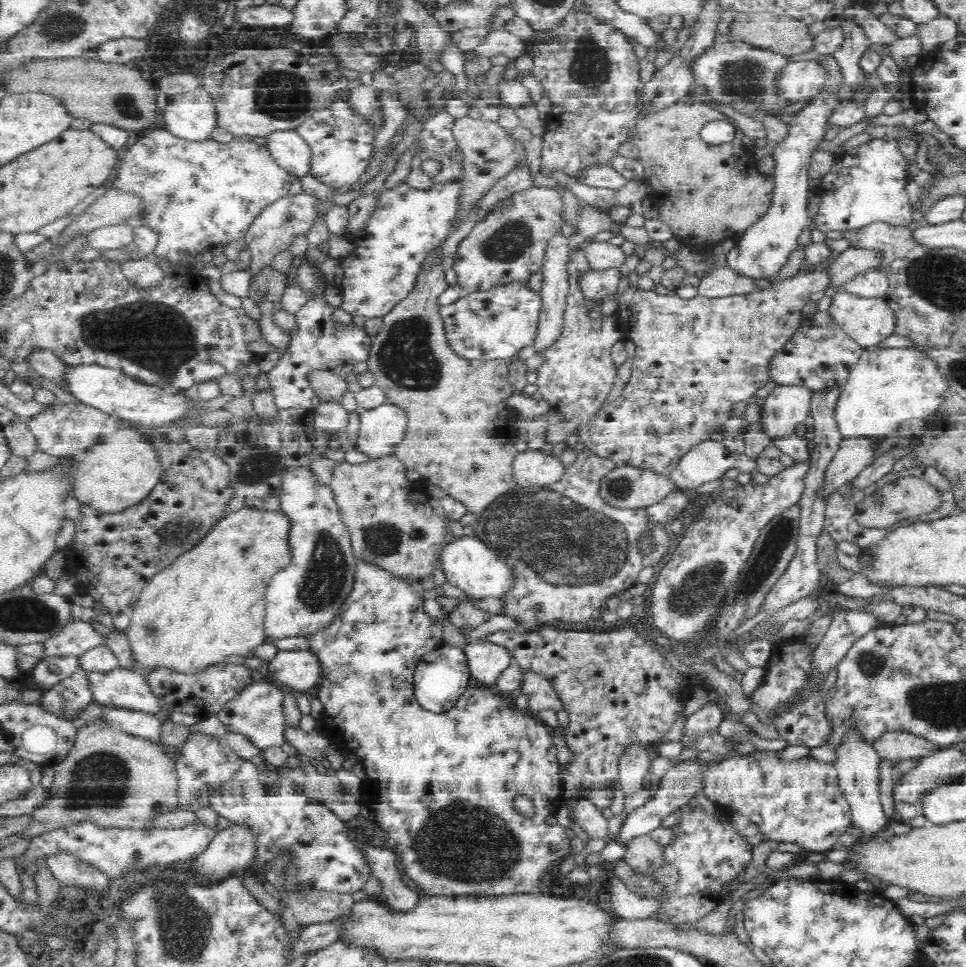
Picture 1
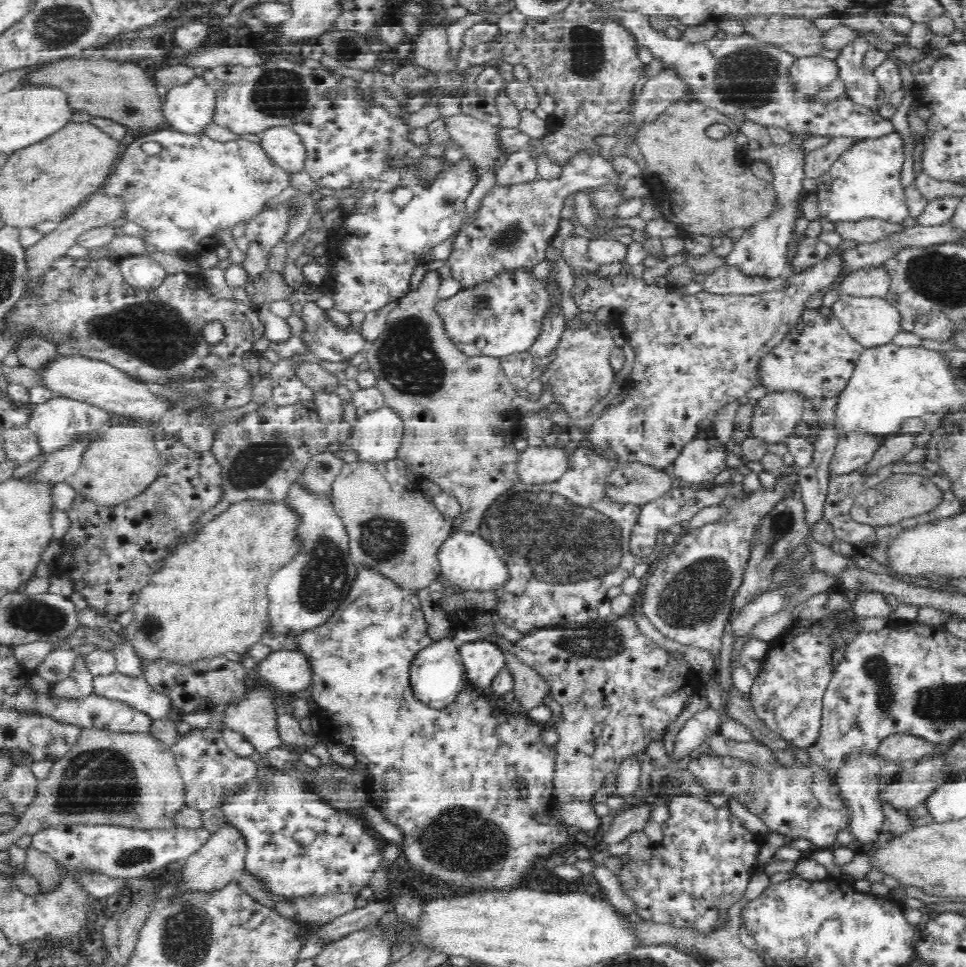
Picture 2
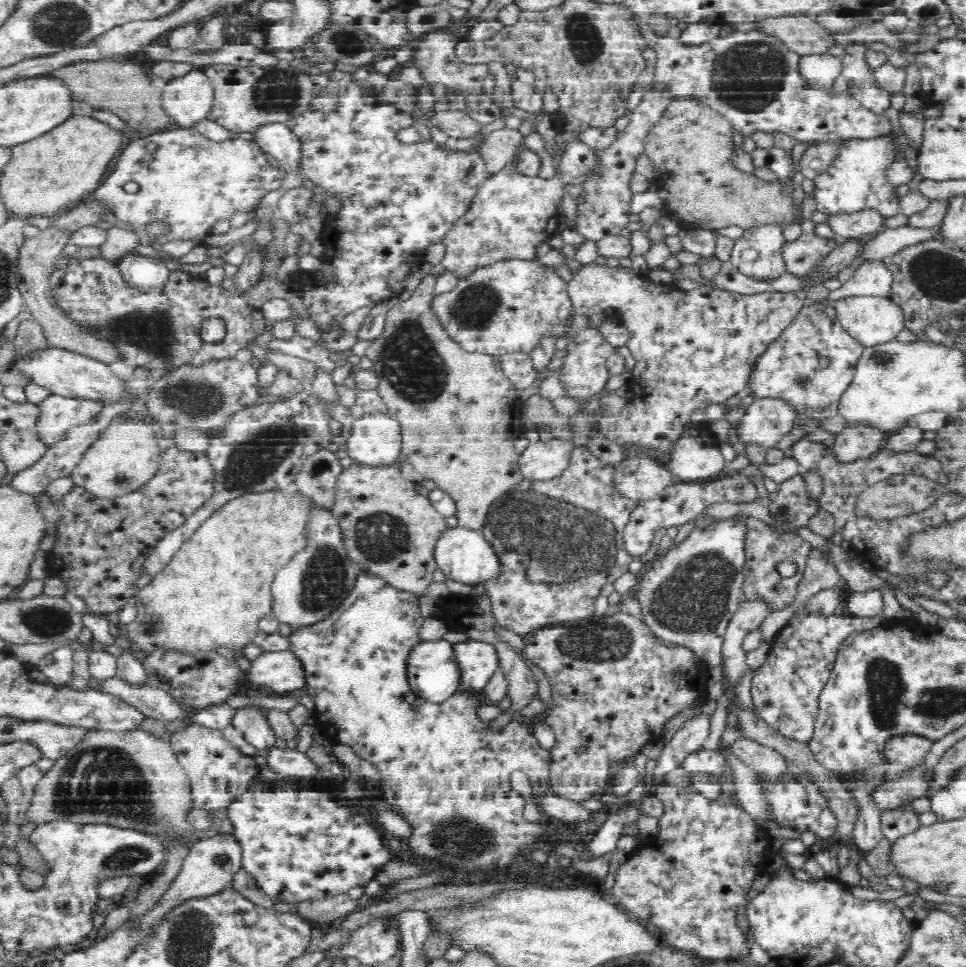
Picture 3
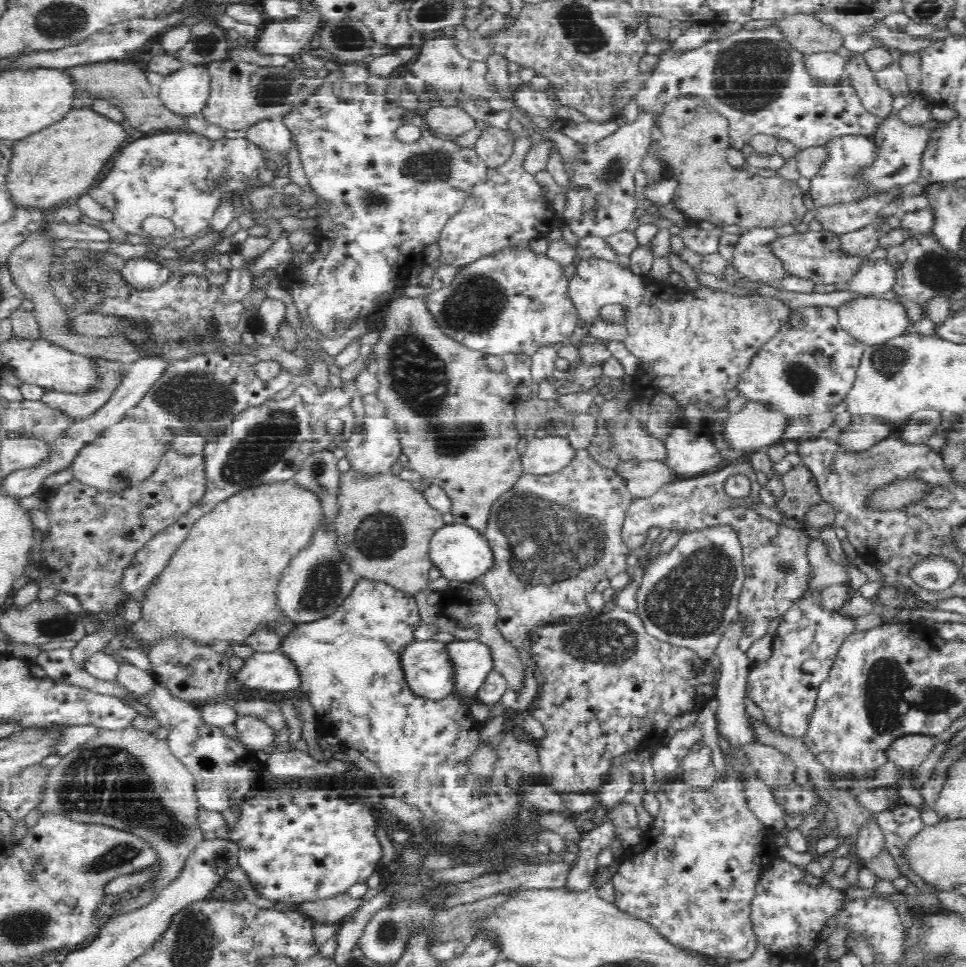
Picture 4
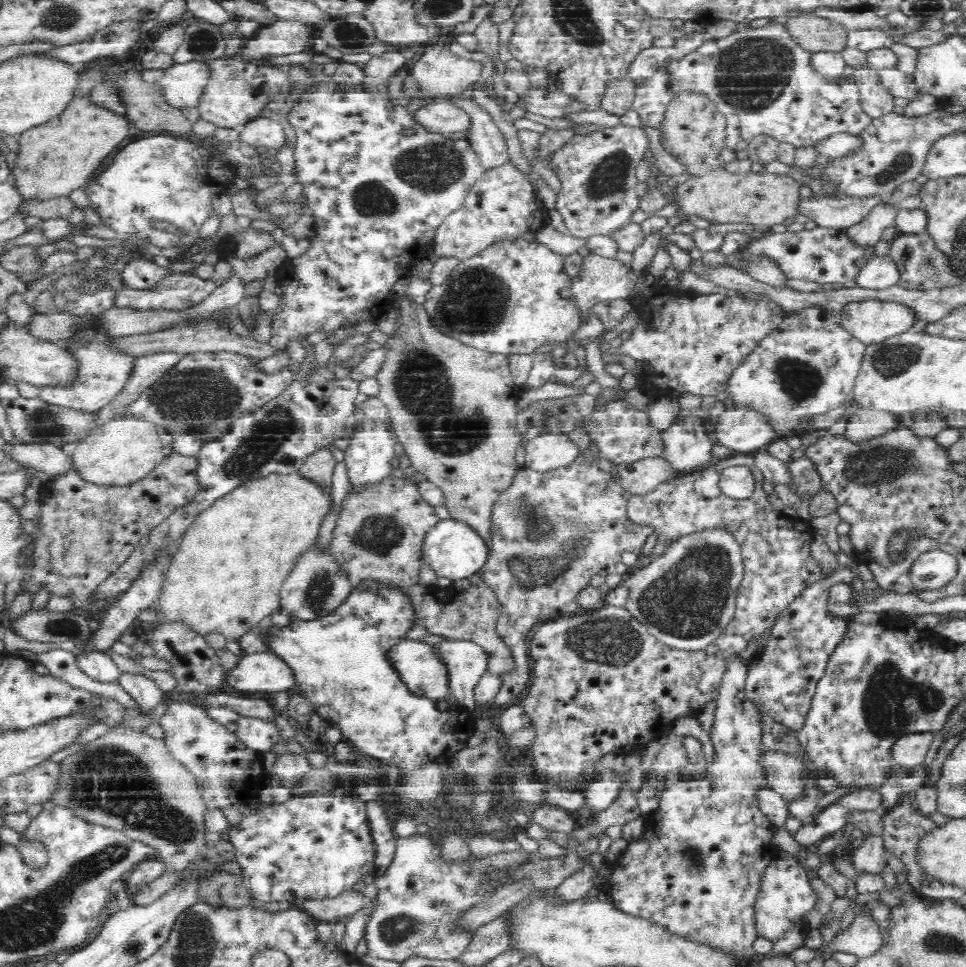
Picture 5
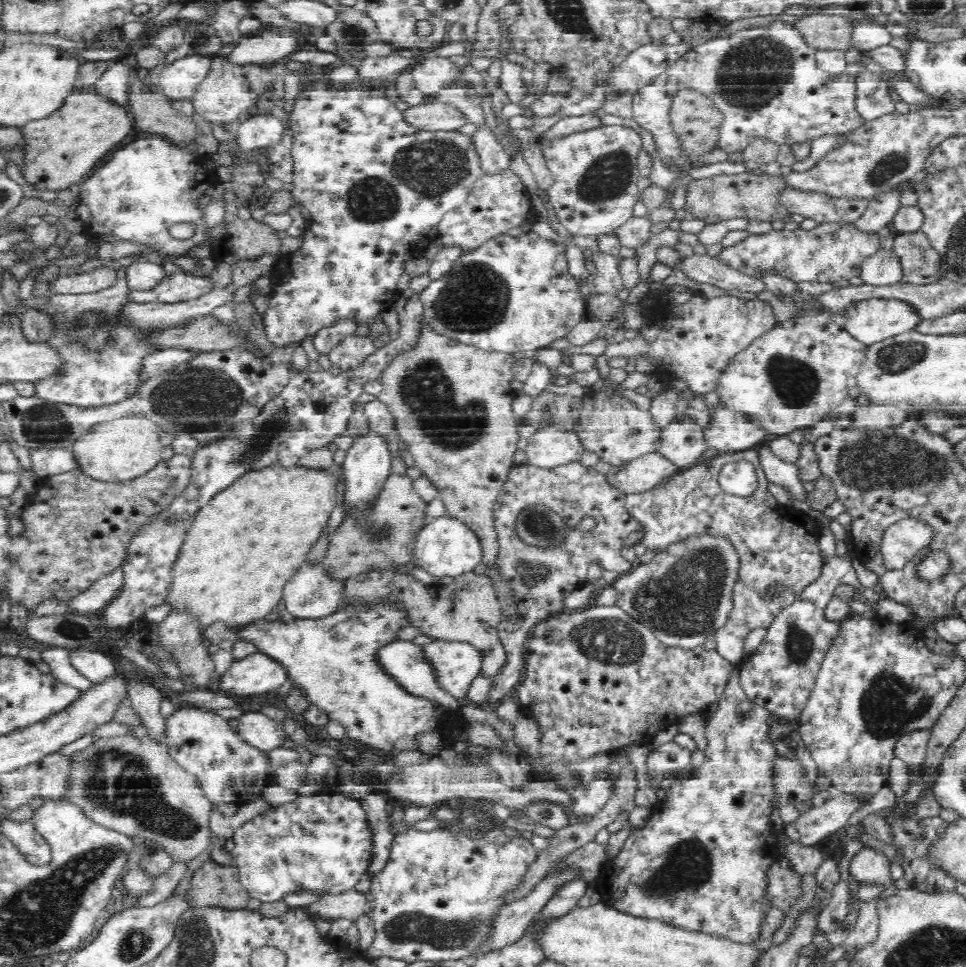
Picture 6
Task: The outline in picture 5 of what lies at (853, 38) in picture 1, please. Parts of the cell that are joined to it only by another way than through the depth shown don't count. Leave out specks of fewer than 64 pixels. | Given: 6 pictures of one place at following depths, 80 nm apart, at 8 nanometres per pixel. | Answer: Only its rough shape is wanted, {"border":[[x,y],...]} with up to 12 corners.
{"border":[[854,67],[861,108],[872,118],[894,113],[894,98],[872,67]]}

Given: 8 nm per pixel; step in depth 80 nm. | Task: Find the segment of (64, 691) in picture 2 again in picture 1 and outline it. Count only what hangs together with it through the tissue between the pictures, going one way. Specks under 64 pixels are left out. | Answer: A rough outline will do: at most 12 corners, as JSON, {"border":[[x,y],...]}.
{"border":[[82,669],[41,696],[38,705],[74,722],[94,703]]}

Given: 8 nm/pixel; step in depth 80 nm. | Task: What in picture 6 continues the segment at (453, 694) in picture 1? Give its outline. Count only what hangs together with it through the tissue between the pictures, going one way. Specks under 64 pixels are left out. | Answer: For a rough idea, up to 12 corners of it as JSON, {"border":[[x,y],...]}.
{"border":[[398,638],[379,652],[408,692],[460,706],[440,684],[424,645]]}

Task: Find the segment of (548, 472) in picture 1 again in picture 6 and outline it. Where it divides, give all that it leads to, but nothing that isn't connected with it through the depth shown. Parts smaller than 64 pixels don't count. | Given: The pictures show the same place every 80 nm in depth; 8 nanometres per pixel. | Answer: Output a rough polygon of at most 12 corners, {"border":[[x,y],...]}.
{"border":[[537,430],[525,445],[527,463],[551,469],[580,460],[575,431]]}

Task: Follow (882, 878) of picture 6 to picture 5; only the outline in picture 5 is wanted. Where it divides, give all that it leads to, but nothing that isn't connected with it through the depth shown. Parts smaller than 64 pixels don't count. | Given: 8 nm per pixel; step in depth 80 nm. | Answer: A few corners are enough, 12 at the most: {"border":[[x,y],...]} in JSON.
{"border":[[868,832],[851,852],[858,872],[881,873],[886,867],[885,840]]}

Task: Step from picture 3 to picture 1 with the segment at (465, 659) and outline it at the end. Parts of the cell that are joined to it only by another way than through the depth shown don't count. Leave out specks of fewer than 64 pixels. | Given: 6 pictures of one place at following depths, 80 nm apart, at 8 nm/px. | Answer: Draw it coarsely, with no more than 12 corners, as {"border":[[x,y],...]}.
{"border":[[472,641],[471,675],[489,686],[516,662],[501,644]]}

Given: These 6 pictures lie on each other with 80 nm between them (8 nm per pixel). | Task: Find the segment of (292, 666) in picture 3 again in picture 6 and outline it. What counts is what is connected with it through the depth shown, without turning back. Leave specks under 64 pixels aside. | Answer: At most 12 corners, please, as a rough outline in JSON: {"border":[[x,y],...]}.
{"border":[[266,653],[237,659],[221,690],[243,697],[290,683],[284,664]]}

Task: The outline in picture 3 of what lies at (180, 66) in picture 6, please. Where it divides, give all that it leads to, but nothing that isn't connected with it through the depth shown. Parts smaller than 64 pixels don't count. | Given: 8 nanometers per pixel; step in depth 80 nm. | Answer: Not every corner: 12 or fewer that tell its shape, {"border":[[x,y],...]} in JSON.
{"border":[[202,71],[167,82],[163,109],[181,129],[204,122],[215,99]]}

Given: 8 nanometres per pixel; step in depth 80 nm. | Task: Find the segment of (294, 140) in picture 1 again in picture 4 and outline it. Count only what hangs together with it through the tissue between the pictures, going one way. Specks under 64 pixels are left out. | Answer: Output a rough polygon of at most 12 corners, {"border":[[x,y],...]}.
{"border":[[265,120],[246,131],[266,152],[285,157],[297,146],[282,121]]}

